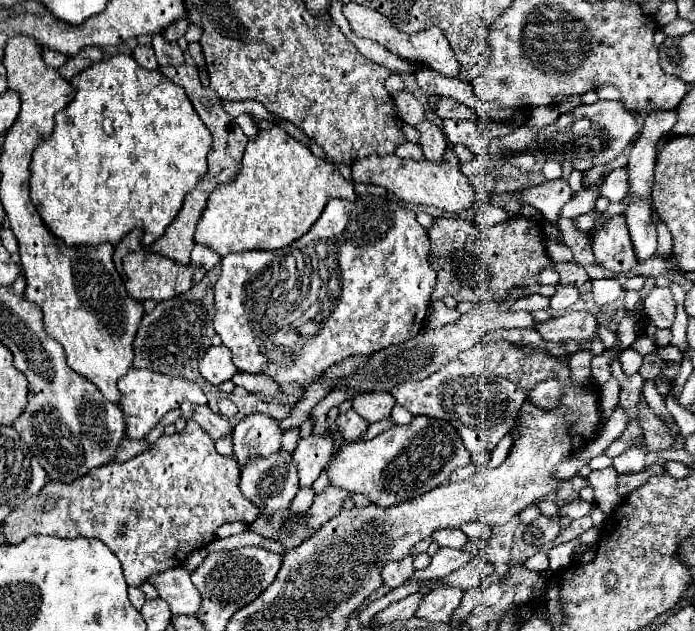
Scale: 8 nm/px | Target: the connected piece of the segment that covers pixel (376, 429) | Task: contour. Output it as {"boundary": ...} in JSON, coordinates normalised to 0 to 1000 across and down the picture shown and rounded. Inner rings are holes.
{"boundary":[[[563,662],[532,672],[519,697],[532,697],[544,688],[561,680],[565,674],[567,669]]]}

